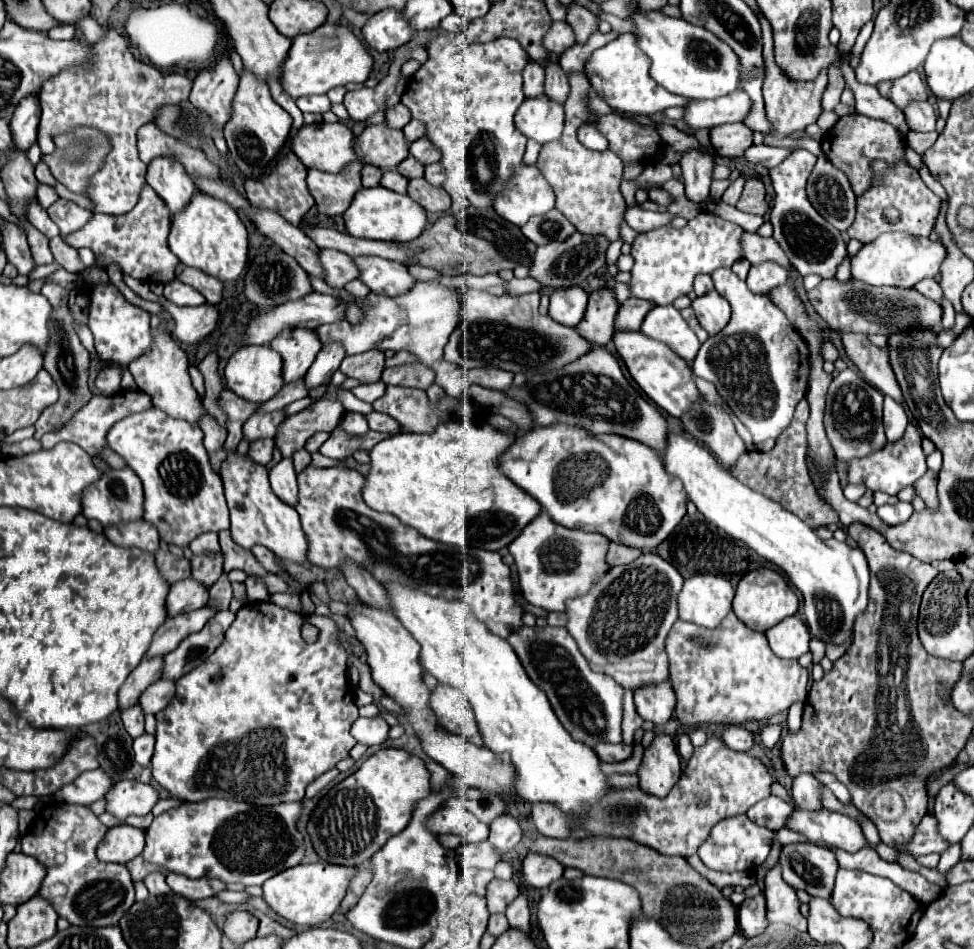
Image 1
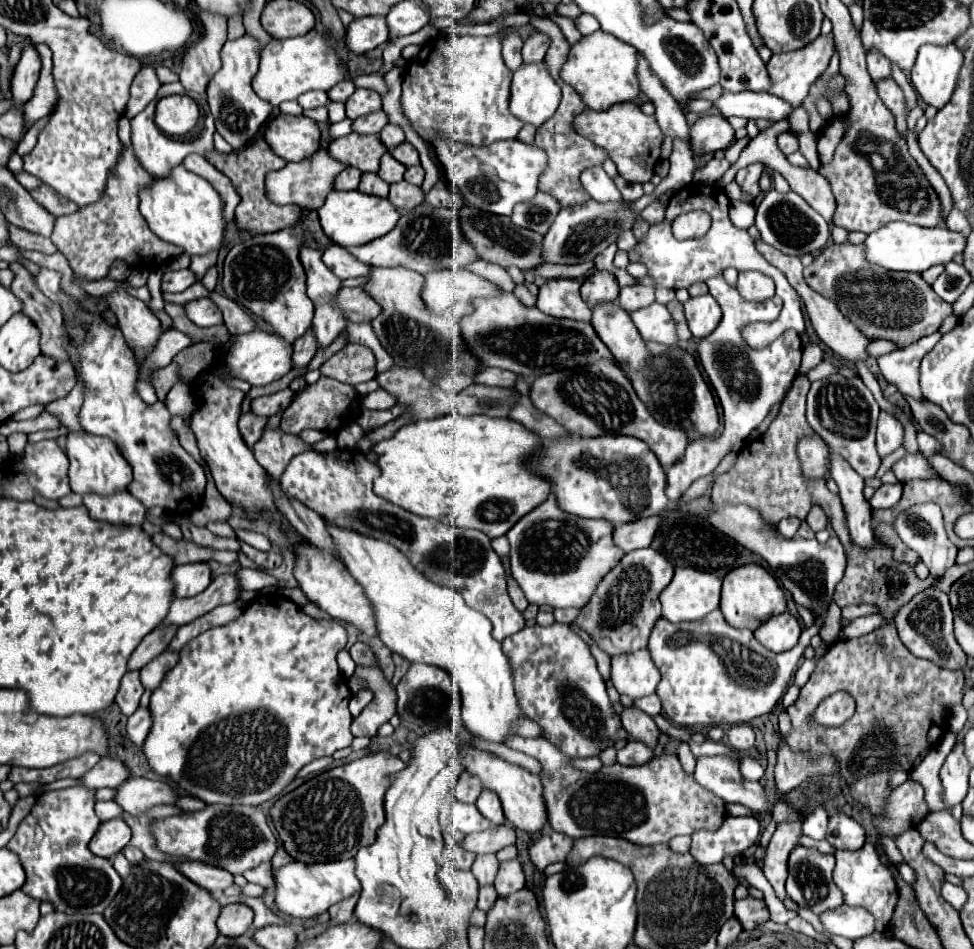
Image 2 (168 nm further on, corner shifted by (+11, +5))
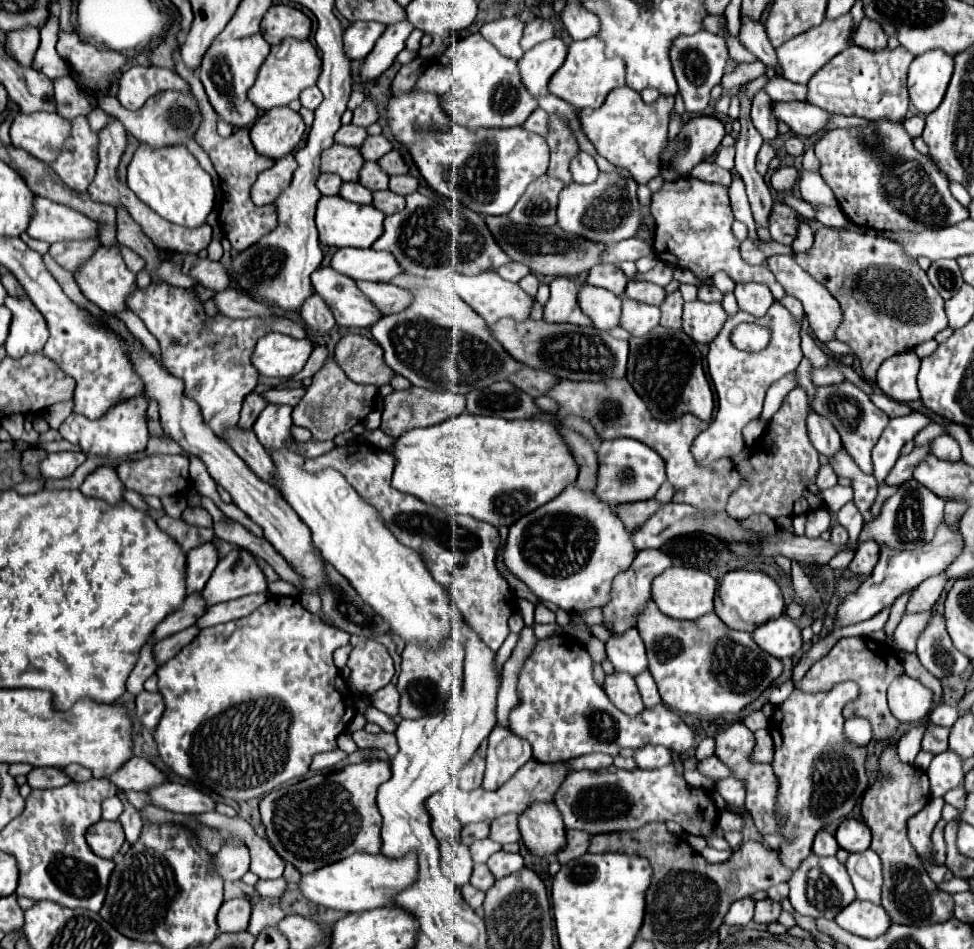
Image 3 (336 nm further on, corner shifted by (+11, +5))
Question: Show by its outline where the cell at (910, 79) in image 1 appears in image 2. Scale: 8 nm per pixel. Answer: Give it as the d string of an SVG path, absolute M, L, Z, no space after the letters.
M874 51L868 53L866 61L868 61L868 73L874 81L892 77L892 63L886 57L882 57L880 53L874 53Z

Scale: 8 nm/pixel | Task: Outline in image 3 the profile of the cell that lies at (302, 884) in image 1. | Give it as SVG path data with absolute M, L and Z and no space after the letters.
M356 853L342 861L326 865L324 869L302 875L300 891L312 903L318 903L330 909L338 909L344 913L368 911L368 909L388 905L400 891L404 891L408 885L416 881L416 873L418 873L416 853L406 853L400 859L382 857L382 853L380 855Z

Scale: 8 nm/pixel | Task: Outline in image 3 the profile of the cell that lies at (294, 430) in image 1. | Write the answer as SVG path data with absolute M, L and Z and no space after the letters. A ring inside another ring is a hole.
M330 359L316 375L312 385L308 387L302 401L292 411L294 425L306 427L312 433L314 441L332 441L338 433L350 431L358 421L364 421L366 415L374 409L374 401L378 395L376 385L358 385L346 377L340 365ZM360 411L360 419L358 419Z

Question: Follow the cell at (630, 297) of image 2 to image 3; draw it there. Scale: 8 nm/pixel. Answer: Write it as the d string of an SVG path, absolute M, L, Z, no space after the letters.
M630 281L626 287L626 295L630 299L636 299L636 301L642 301L648 305L660 305L666 297L666 291L664 291L664 287L654 285L650 281Z

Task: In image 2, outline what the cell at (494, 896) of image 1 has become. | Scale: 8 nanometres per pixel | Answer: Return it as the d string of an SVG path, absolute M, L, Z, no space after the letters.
M478 855L476 861L474 861L474 865L472 865L472 875L476 877L476 881L478 881L480 887L494 885L498 867L500 867L500 863L498 863L496 855Z

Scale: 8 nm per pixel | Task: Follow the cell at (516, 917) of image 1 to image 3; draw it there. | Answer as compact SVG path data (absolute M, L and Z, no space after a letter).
M498 851L494 853L490 859L488 859L488 869L492 871L492 875L498 879L498 877L504 877L508 873L514 873L514 871L520 871L520 867L524 867L524 859L520 853L508 853L508 851Z

